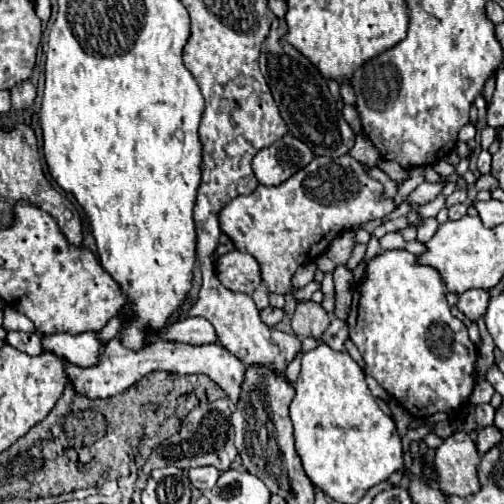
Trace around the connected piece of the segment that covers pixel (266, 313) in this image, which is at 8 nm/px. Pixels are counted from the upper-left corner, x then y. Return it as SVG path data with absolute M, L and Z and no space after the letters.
M266 306L264 310L260 310L260 318L264 320L264 324L268 326L276 326L280 320L282 320L282 310L280 308L272 308L272 306Z

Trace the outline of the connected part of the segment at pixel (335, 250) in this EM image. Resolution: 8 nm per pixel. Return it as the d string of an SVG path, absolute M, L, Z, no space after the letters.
M354 226L354 228L350 228L350 230L342 232L342 234L340 234L332 244L330 244L330 248L326 250L326 256L328 256L330 260L334 260L336 264L346 266L348 258L352 256L352 250L354 250L354 246L356 246L354 236L356 236L356 232L358 232L358 230L360 230L360 228L358 228L358 226Z

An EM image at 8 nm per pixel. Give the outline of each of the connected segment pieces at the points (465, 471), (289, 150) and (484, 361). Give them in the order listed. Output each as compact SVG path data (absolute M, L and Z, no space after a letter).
M454 432L436 448L436 468L440 474L440 490L450 496L470 496L480 490L478 480L480 454L474 436Z
M292 134L282 136L282 140L274 142L268 148L262 148L252 162L252 170L260 184L278 186L288 180L292 174L302 170L314 158L312 150L296 140Z
M484 316L478 324L478 330L480 330L480 336L482 336L482 346L478 350L478 362L476 362L476 380L484 380L486 376L486 370L494 364L494 340L490 338L488 330L486 328Z

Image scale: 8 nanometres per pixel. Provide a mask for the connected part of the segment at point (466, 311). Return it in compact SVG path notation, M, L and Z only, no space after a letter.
M470 289L464 294L460 294L458 300L458 310L472 322L476 322L488 308L490 294L482 289Z

